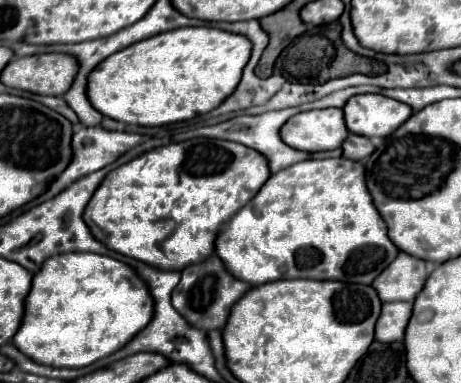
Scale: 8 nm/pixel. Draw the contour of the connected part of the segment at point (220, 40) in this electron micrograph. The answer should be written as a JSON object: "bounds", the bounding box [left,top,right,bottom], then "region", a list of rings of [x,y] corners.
{"bounds":[87,27,251,127],"region":[[[183,27],[153,35],[139,43],[129,45],[101,61],[87,77],[87,99],[103,117],[123,121],[129,125],[159,127],[177,121],[187,121],[195,115],[207,113],[221,105],[229,91],[233,91],[241,81],[241,69],[251,57],[251,45],[247,37],[237,33],[209,29],[209,27]]]}

